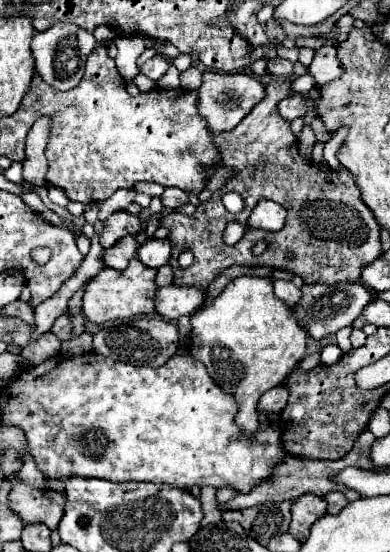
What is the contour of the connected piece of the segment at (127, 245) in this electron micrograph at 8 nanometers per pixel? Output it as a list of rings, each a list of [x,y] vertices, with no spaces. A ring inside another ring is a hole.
[[[128,235],[124,237],[122,241],[118,241],[112,249],[106,249],[106,257],[104,257],[104,263],[112,269],[126,269],[128,267],[128,261],[132,257],[136,257],[136,251],[138,251],[138,241],[134,235]]]

